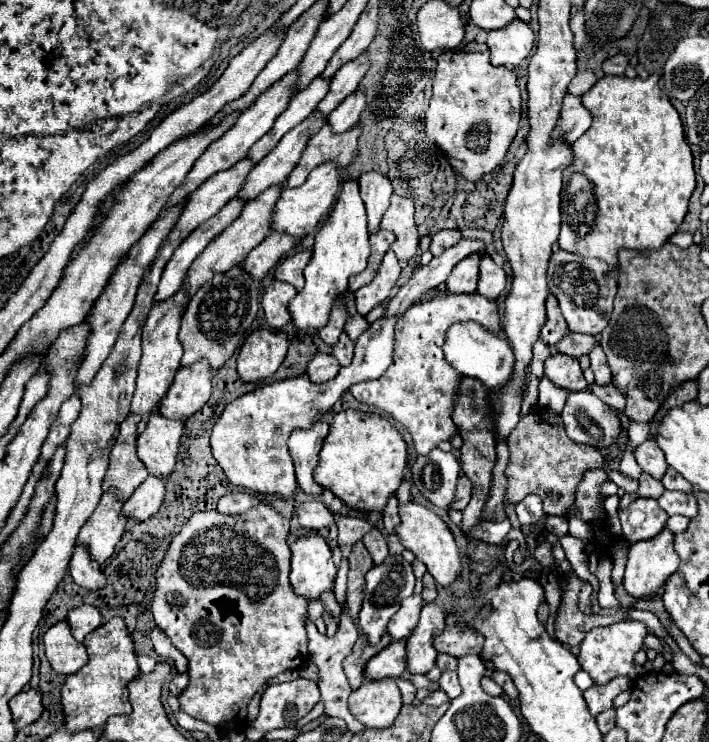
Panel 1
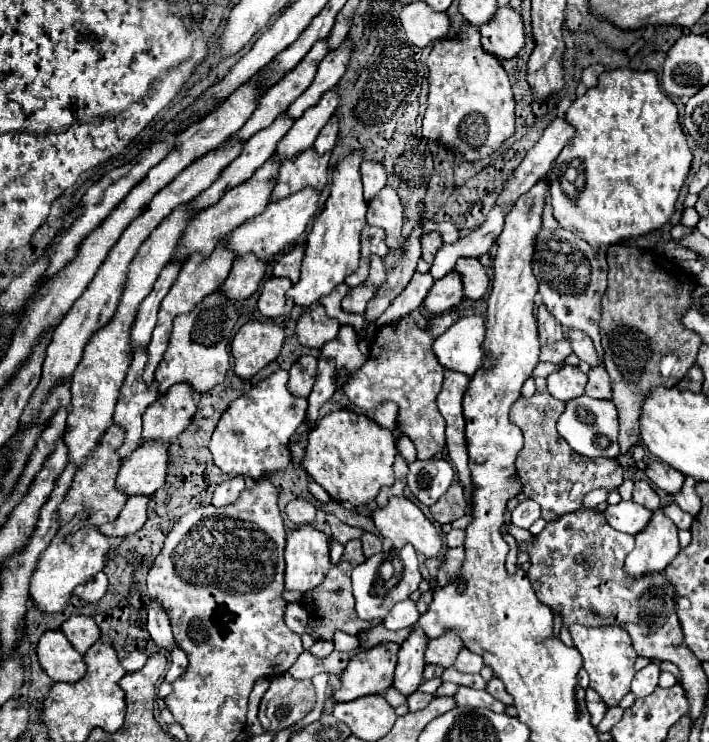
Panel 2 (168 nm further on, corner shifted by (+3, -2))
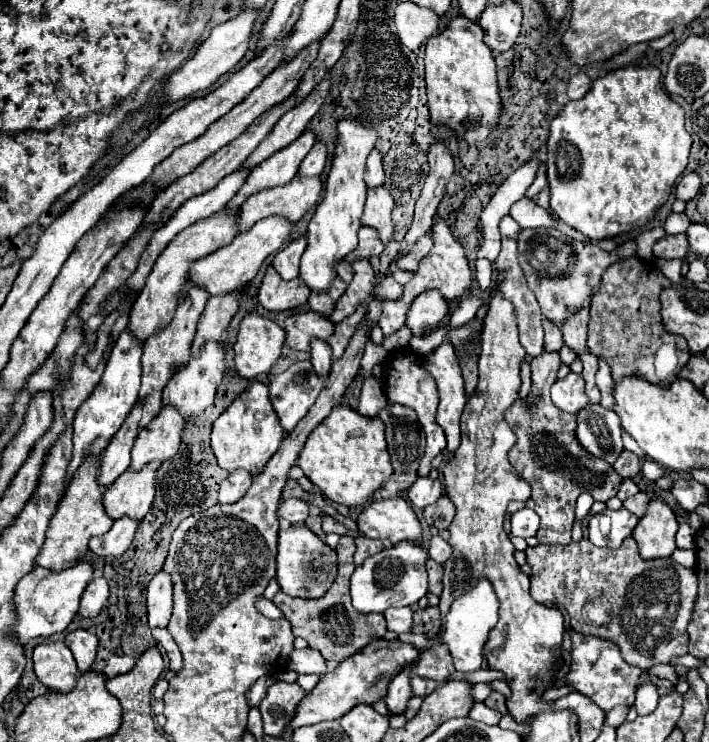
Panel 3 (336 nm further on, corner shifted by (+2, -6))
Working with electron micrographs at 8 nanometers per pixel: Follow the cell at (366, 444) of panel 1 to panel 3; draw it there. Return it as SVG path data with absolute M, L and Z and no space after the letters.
M334 406L332 414L310 432L296 464L332 502L362 506L392 474L382 420L362 416L350 406Z

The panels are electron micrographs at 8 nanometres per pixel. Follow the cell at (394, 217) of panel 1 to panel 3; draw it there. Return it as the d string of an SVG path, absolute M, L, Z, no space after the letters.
M376 186L376 188L368 190L368 198L366 198L366 206L364 206L360 224L376 228L380 234L380 240L384 244L388 244L392 240L392 232L394 232L394 224L390 218L392 208L394 208L394 200L384 186Z

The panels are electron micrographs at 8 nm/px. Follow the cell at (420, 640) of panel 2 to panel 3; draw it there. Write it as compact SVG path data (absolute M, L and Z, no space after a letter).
M412 666L404 668L388 686L388 694L386 694L384 702L388 706L390 718L396 714L402 714L406 710L406 702L412 698L412 694L410 694L410 670L412 670Z

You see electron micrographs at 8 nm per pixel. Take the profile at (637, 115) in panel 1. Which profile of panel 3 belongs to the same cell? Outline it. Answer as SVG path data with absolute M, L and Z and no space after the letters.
M626 66L612 70L604 78L596 78L582 100L568 102L550 124L546 142L550 206L562 222L586 234L590 240L602 240L640 228L648 224L668 200L672 186L688 164L690 144L692 136L684 128L684 110L664 92L658 68Z

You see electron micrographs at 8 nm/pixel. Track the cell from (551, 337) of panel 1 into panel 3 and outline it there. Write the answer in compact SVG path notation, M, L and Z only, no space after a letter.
M544 320L544 350L546 352L558 352L564 346L562 332L556 328L550 320Z

